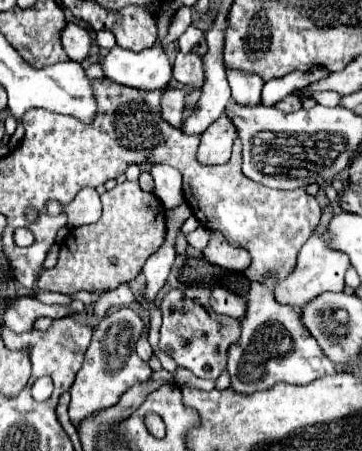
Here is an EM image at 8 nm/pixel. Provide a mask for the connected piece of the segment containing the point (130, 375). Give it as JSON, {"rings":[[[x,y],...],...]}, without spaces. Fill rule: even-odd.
{"rings":[[[123,308],[109,316],[105,316],[93,332],[91,346],[85,352],[85,362],[77,372],[77,378],[69,390],[71,404],[69,404],[69,418],[73,426],[79,426],[85,418],[97,414],[99,410],[111,408],[119,402],[119,396],[135,384],[147,382],[151,376],[151,368],[147,362],[137,358],[135,342],[145,328],[143,320],[137,312]]]}

